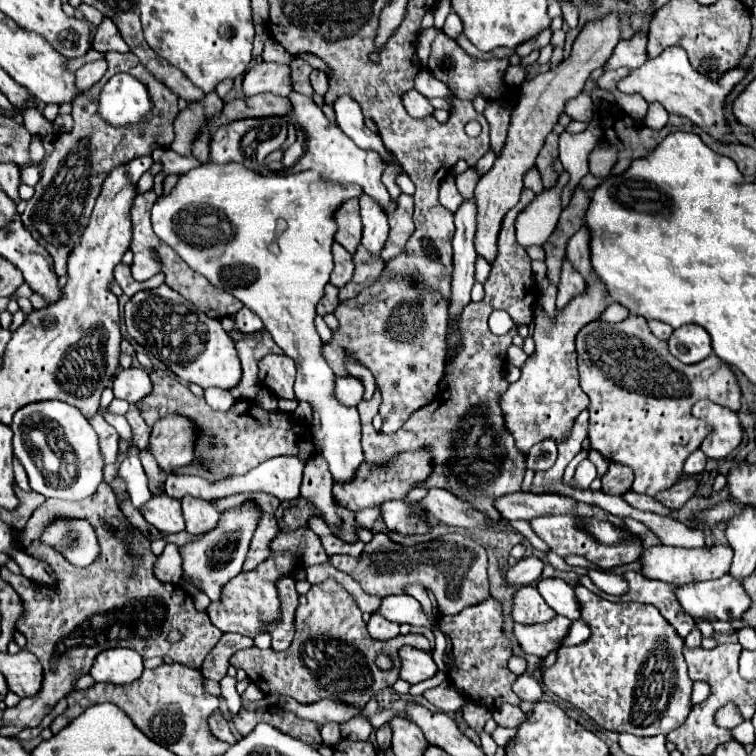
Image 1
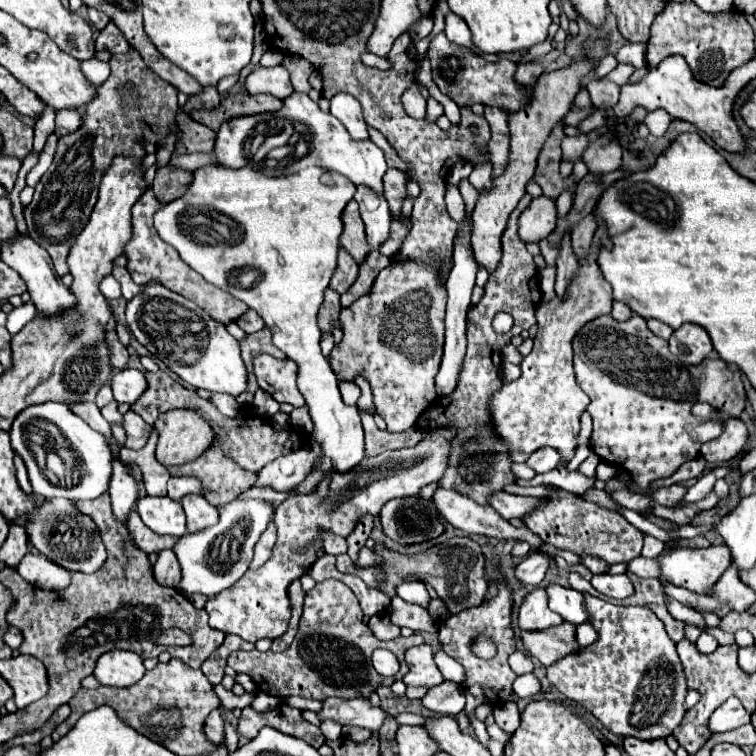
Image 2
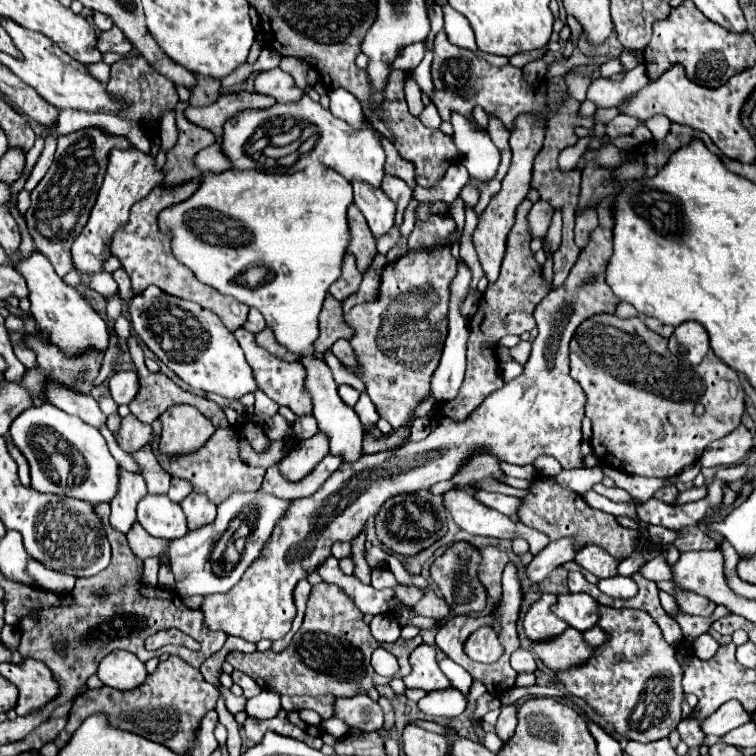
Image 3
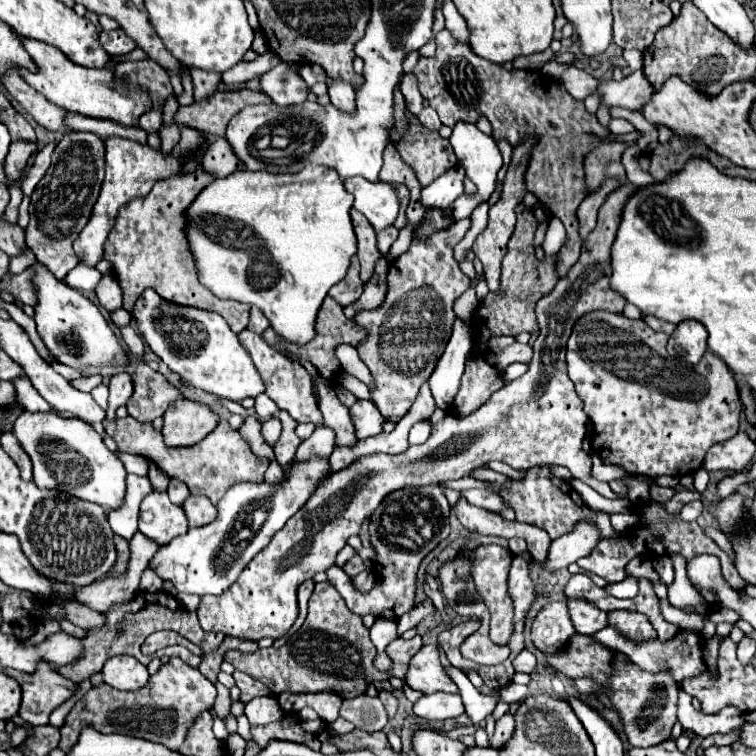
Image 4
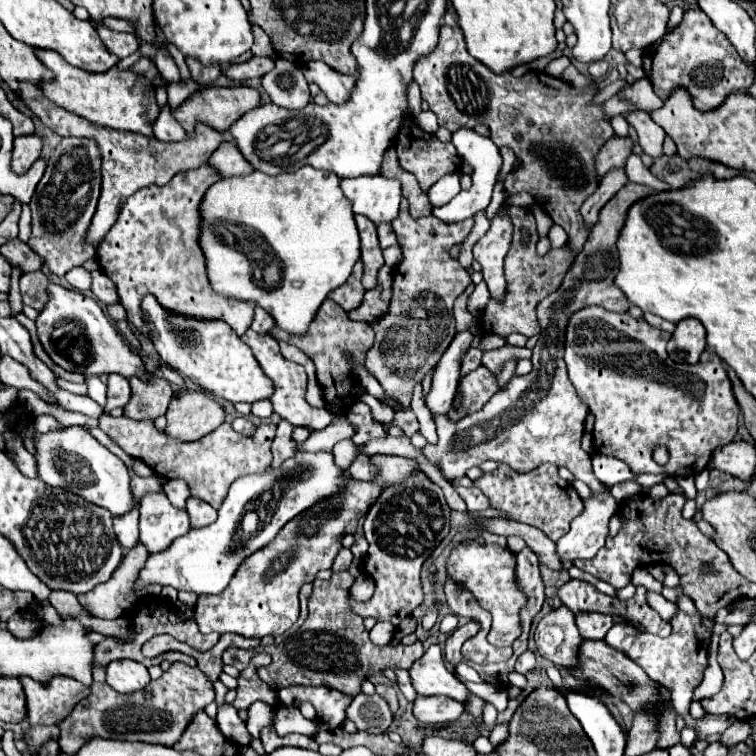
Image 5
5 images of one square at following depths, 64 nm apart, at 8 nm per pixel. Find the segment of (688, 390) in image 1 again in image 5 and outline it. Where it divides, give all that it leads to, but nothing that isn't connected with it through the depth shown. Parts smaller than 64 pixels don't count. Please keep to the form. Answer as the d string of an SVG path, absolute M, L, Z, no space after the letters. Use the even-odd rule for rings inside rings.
M590 306L576 312L566 330L566 366L568 376L594 414L592 442L594 452L604 456L614 456L630 466L634 474L670 474L670 476L696 476L710 462L710 452L734 440L738 430L738 402L732 394L732 384L728 380L724 362L710 352L708 360L698 364L676 364L668 358L666 344L670 334L652 328L646 320L634 320L630 314L608 312L600 306ZM656 446L666 446L670 460L660 466L654 462L652 452Z

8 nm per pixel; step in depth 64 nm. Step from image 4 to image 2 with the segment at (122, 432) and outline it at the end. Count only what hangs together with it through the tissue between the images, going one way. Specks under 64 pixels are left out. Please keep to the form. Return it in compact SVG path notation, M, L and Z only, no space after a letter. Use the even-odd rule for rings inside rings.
M128 410L124 414L124 430L126 430L126 448L132 450L140 450L146 446L148 438L150 438L150 426L132 410ZM212 444L198 460L170 466L172 476L196 476L206 488L206 500L216 508L234 500L240 492L248 490L254 482L254 472L240 470L232 460L222 456L222 450Z

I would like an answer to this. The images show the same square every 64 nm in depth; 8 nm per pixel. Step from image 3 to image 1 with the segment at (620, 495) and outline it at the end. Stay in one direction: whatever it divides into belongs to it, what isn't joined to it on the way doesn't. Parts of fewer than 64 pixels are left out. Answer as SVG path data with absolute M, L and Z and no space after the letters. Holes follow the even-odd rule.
M630 490L624 494L624 500L628 500L628 504L632 504L638 510L650 510L650 512L656 512L660 516L672 516L670 508L666 508L662 502L658 502L656 498L650 498L646 494L636 494Z

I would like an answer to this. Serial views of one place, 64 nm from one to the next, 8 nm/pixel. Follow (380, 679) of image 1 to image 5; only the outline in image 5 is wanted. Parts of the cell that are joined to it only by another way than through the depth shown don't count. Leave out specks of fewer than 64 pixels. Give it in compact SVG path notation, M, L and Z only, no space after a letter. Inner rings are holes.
M348 572L332 574L330 580L314 580L314 592L308 600L308 618L300 626L296 634L286 638L280 646L258 646L256 650L240 650L228 648L222 654L224 664L232 664L240 672L246 670L254 652L266 652L272 656L268 666L258 668L258 676L274 690L284 686L328 686L348 696L358 696L362 692L362 682L378 670L388 666L398 666L398 670L408 670L410 664L422 656L422 642L416 640L414 644L404 646L398 642L396 646L378 648L370 642L368 630L362 624L362 618L354 614L348 606L348 590L354 578Z

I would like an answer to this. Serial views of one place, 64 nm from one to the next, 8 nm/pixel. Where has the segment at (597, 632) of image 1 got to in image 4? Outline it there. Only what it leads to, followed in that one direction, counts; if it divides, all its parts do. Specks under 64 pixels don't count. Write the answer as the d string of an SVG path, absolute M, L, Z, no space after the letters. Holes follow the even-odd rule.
M612 610L612 612L608 612L608 626L616 628L624 638L628 638L636 644L650 642L650 640L658 638L658 634L652 628L652 624L648 622L648 618L642 616L640 612ZM614 652L612 674L608 678L608 684L598 684L594 678L576 678L572 682L580 690L580 694L586 694L586 688L602 690L602 694L608 700L608 706L612 706L620 714L630 746L648 748L648 746L660 744L662 740L670 736L670 730L676 722L678 692L680 692L670 670L664 668L660 672L648 672L640 668L638 664L634 664L624 652Z

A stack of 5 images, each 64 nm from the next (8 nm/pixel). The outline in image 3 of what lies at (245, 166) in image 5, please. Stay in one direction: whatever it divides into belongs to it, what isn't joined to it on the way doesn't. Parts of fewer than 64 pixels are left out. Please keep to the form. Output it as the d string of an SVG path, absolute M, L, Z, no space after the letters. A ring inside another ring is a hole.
M218 142L212 144L208 150L202 150L194 158L194 166L200 172L224 172L230 170L230 162L226 156L222 156L222 150L218 148Z

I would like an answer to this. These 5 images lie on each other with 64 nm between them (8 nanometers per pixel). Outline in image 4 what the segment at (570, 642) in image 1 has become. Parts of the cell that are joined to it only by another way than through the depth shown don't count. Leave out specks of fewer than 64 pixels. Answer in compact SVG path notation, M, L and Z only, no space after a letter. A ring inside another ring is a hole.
M606 626L602 628L600 632L592 634L592 638L598 642L598 644L604 644L606 648L610 650L620 650L620 652L626 652L626 656L630 656L638 666L646 668L646 670L660 670L660 668L670 668L670 672L674 672L674 680L678 680L678 684L688 678L688 676L696 676L702 672L702 668L706 668L704 660L702 660L702 642L704 638L694 634L694 632L678 632L678 636L674 636L674 640L668 640L668 642L646 642L646 644L634 644L634 642L628 642L620 632L614 632L614 628Z

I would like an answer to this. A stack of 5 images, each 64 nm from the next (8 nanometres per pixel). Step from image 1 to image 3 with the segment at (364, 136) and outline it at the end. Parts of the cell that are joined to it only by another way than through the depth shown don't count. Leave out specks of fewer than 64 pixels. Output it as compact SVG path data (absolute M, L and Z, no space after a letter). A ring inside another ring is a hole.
M332 90L330 92L330 112L344 122L348 122L356 132L358 128L364 128L364 114L360 108L360 102L346 90Z

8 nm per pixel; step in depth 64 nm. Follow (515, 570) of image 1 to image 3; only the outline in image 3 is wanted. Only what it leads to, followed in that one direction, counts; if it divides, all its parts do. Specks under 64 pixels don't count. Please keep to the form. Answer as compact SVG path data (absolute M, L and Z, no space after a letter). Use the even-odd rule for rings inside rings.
M558 540L558 542L550 542L540 554L536 554L532 558L532 562L526 566L526 576L530 582L540 584L556 566L574 560L574 544L572 540Z

